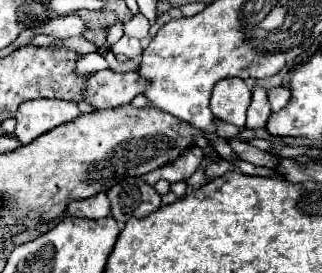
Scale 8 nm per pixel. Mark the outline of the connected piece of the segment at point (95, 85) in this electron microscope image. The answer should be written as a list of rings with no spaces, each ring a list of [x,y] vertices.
[[[103,70],[103,72],[95,72],[89,78],[85,100],[97,110],[115,108],[115,106],[131,104],[131,100],[143,94],[145,88],[147,88],[147,80],[143,80],[139,72]]]

